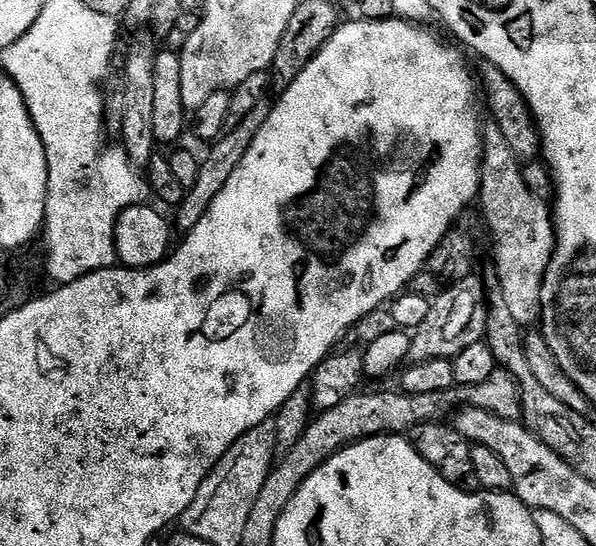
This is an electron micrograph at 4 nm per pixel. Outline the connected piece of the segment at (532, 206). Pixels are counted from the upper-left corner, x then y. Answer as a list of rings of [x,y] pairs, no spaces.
[[[488,120],[483,123],[482,133],[484,136],[484,156],[480,164],[480,193],[478,195],[478,206],[480,202],[479,213],[482,215],[483,225],[488,226],[488,230],[492,233],[492,254],[496,262],[496,270],[500,280],[500,300],[506,303],[509,311],[513,314],[514,320],[520,324],[522,328],[530,328],[528,326],[537,325],[539,323],[541,314],[541,284],[544,280],[545,272],[548,270],[549,262],[552,259],[552,254],[556,250],[556,227],[554,225],[554,214],[550,209],[549,203],[545,199],[534,196],[534,192],[530,192],[530,188],[526,188],[526,180],[524,179],[524,172],[522,163],[514,156],[514,152],[510,152],[510,143],[506,141],[506,136],[502,136],[502,132],[498,129],[498,124],[494,121]]]

